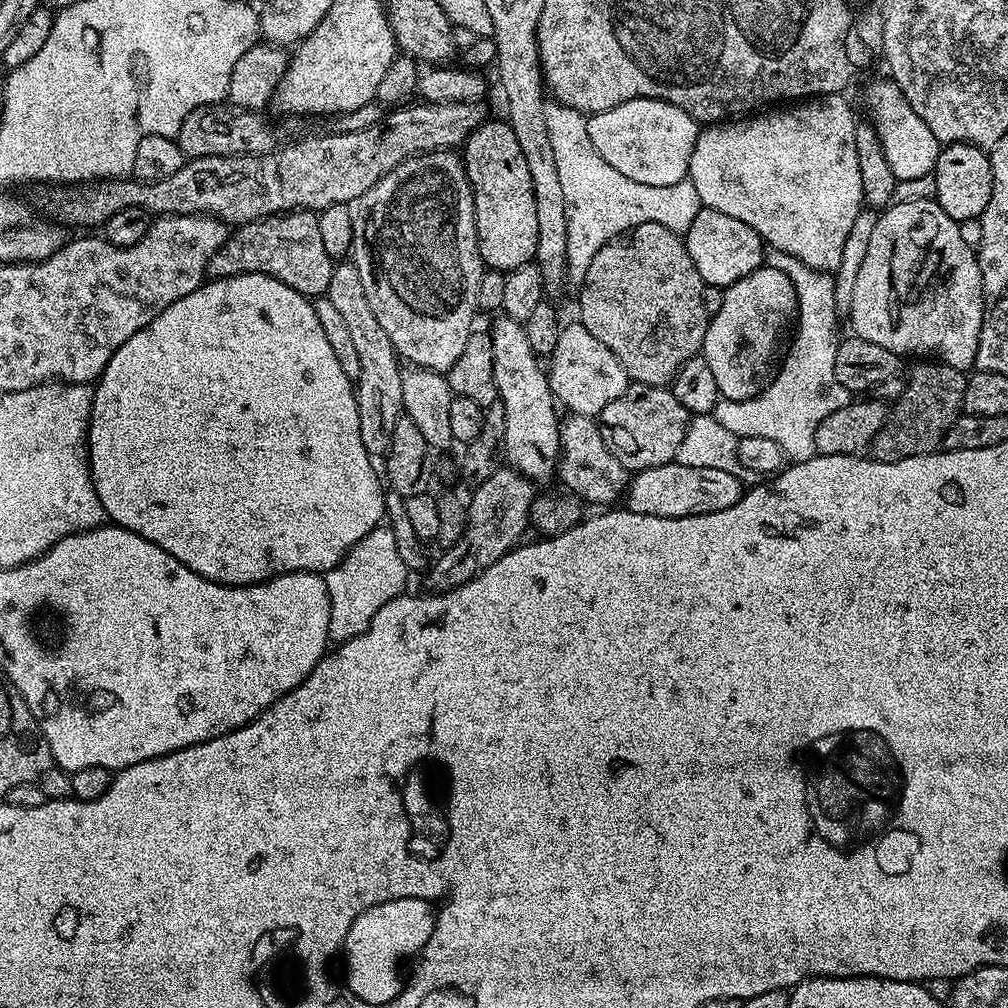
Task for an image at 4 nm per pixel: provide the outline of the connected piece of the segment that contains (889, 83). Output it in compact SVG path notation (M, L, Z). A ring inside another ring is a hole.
M891 78L876 80L865 90L864 104L872 115L869 116L870 122L876 127L876 133L882 142L882 150L886 150L886 162L890 162L890 170L894 170L896 179L933 175L942 146L938 138L930 134L930 126L926 126L926 122L922 122L922 118L914 114L900 87Z

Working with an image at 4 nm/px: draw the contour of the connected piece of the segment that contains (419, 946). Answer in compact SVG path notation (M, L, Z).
M398 898L387 900L381 904L375 904L354 918L354 922L348 927L348 933L344 939L342 957L344 956L344 968L353 976L352 981L347 981L346 987L352 995L357 996L369 1006L386 1006L400 993L402 976L400 980L400 963L403 960L411 961L430 942L430 934L434 934L436 925L436 912L429 901L422 898Z

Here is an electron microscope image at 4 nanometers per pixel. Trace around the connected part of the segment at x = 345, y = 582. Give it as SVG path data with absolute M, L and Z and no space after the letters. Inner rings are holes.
M377 526L366 534L344 555L344 561L326 573L330 594L330 626L328 639L343 642L362 634L370 626L374 614L396 596L405 591L404 583L410 577L410 570L398 555L394 543L394 530Z

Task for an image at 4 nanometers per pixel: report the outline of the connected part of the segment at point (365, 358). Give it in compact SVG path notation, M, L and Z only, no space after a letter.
M340 262L333 267L326 299L341 312L358 353L358 378L354 382L354 391L362 446L366 446L374 458L387 457L390 438L394 438L394 426L398 426L398 418L404 411L402 361L396 355L390 338L386 338L386 330L382 330L378 318L374 318L374 310L370 310L370 298L366 298L366 286L362 286L362 274L358 274L355 264Z

